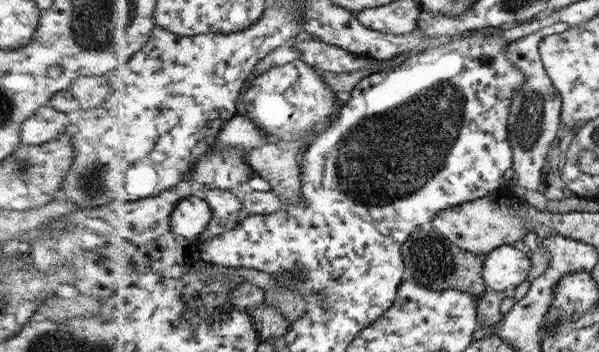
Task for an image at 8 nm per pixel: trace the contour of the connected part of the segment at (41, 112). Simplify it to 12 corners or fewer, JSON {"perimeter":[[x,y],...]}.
{"perimeter":[[48,105],[21,124],[20,143],[55,141],[69,117]]}

